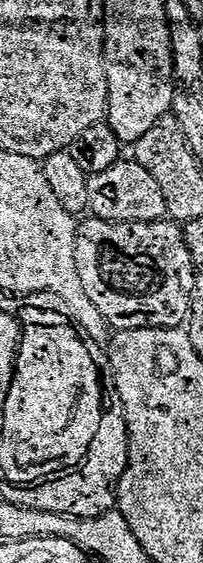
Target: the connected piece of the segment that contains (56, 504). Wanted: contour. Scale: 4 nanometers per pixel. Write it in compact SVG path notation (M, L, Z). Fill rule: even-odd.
M107 410L106 416L102 418L100 433L90 446L90 454L81 464L69 473L59 474L53 481L42 481L33 489L26 489L21 502L35 511L47 511L56 517L75 515L78 521L111 514L115 510L114 490L130 467L130 451L132 455L132 440L125 414L121 410Z

